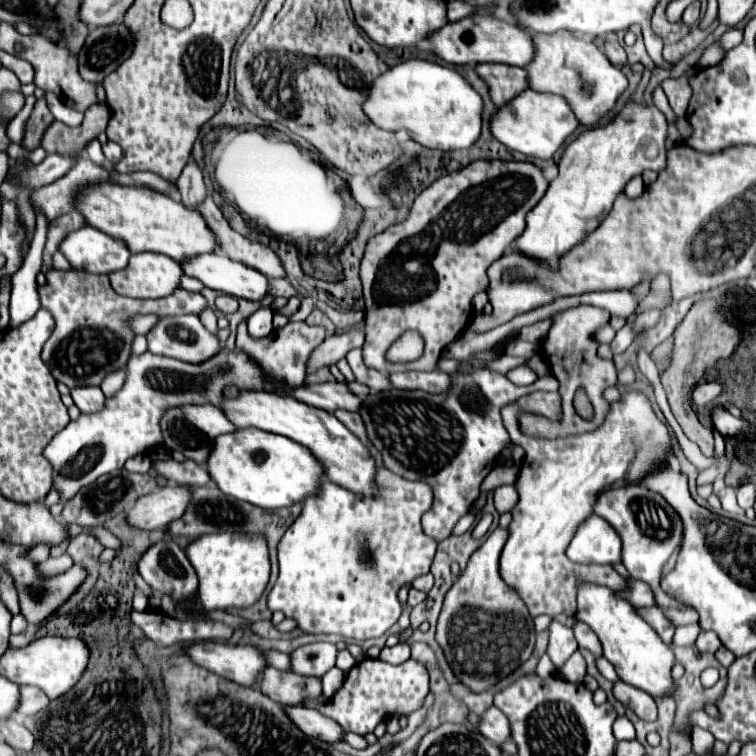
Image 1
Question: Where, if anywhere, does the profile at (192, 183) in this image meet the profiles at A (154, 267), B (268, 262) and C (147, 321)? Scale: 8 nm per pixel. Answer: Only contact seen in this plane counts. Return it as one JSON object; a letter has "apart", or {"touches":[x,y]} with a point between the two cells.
{"A":"apart","B":{"touches":[202,201]},"C":"apart"}

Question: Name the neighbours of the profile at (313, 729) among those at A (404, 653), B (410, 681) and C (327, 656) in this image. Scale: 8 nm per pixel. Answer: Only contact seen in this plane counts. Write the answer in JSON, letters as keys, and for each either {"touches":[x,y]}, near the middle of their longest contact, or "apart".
{"A":"apart","B":{"touches":[331,719]},"C":"apart"}

